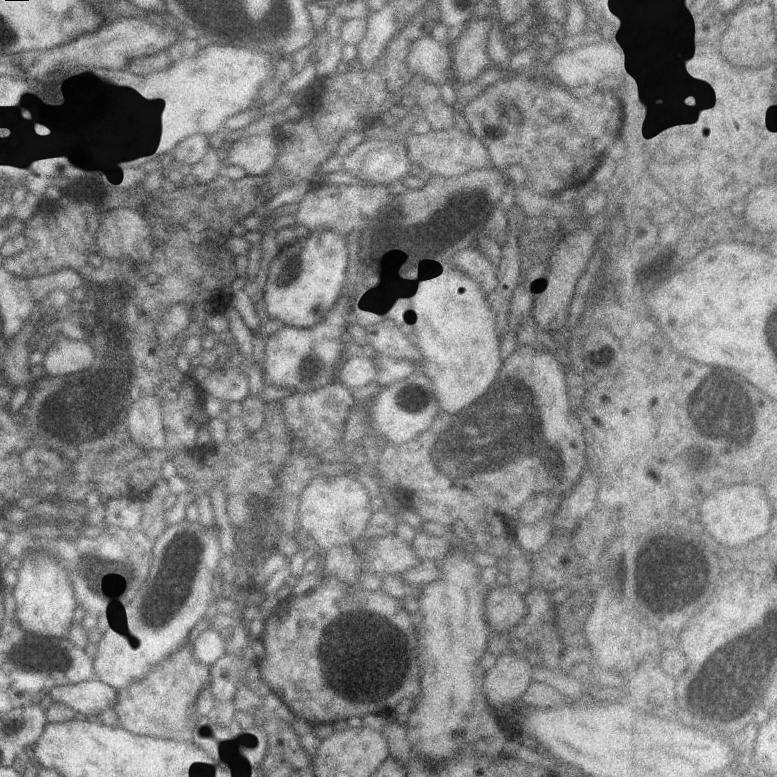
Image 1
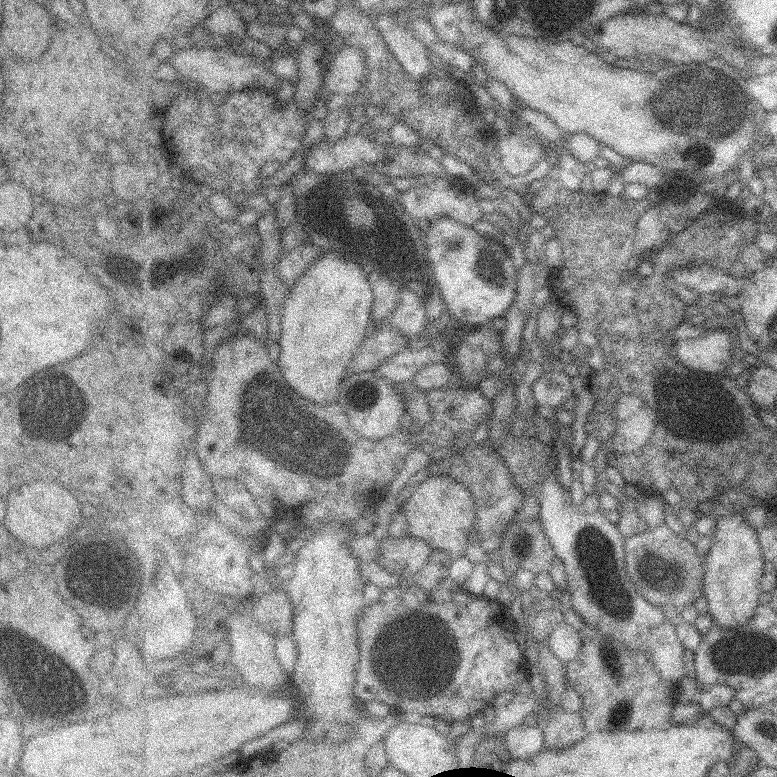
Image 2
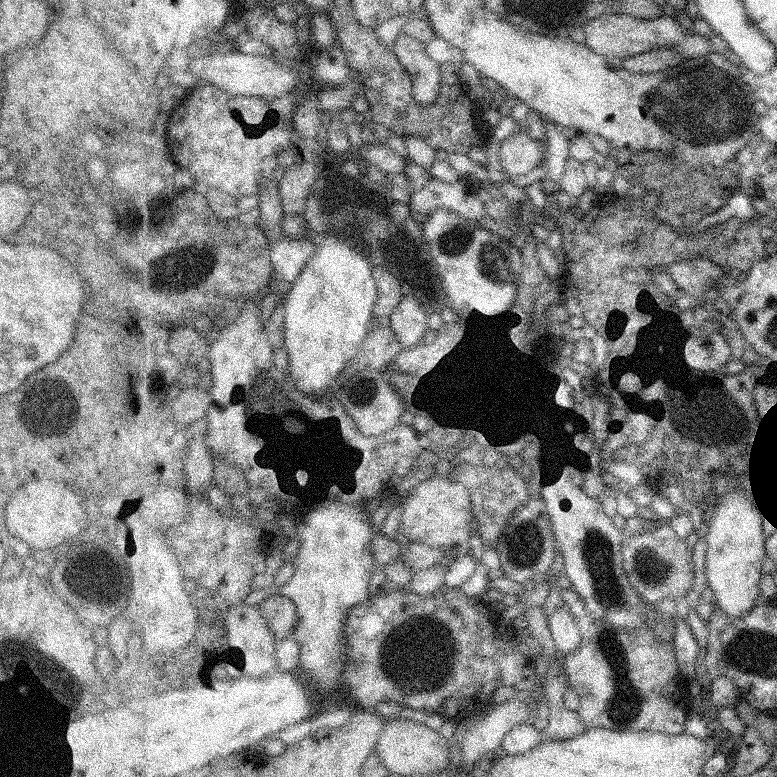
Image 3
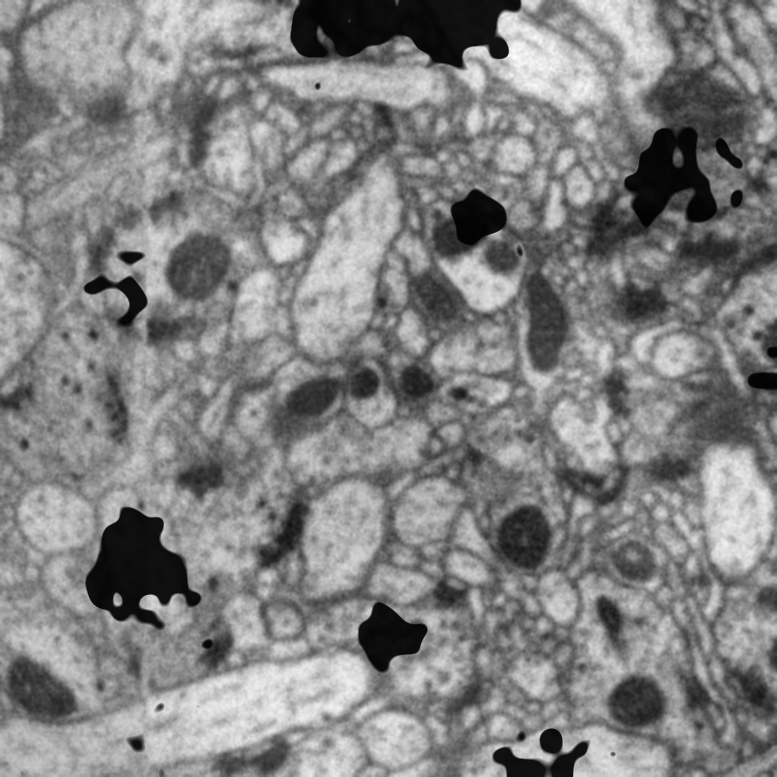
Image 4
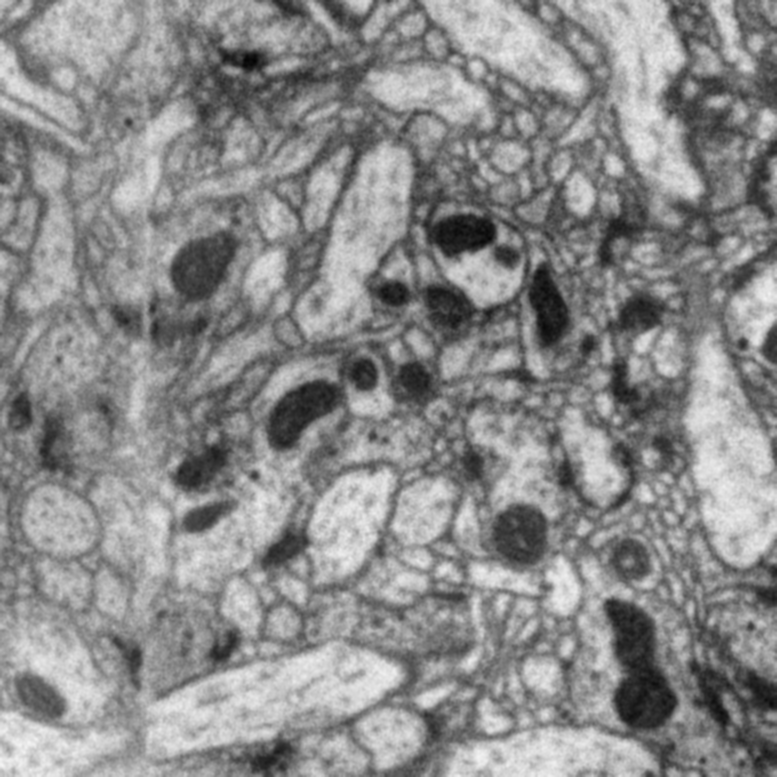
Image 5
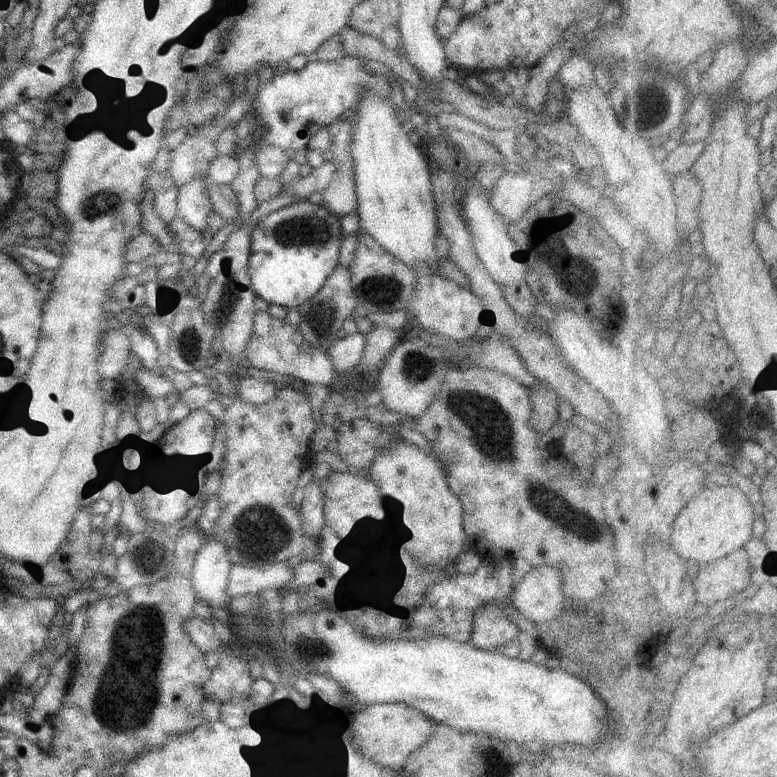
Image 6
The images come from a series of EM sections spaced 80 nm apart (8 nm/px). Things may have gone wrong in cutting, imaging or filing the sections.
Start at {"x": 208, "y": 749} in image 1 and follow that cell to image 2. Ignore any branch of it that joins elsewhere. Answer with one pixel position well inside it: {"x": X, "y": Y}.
{"x": 563, "y": 729}

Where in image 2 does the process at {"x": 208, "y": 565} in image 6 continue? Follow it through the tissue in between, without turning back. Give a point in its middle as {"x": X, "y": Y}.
{"x": 565, "y": 642}

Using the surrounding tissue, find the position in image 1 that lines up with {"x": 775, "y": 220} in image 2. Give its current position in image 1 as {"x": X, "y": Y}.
{"x": 1, "y": 220}

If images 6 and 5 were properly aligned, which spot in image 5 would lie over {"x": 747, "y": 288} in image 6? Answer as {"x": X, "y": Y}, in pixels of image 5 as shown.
{"x": 29, "y": 288}

